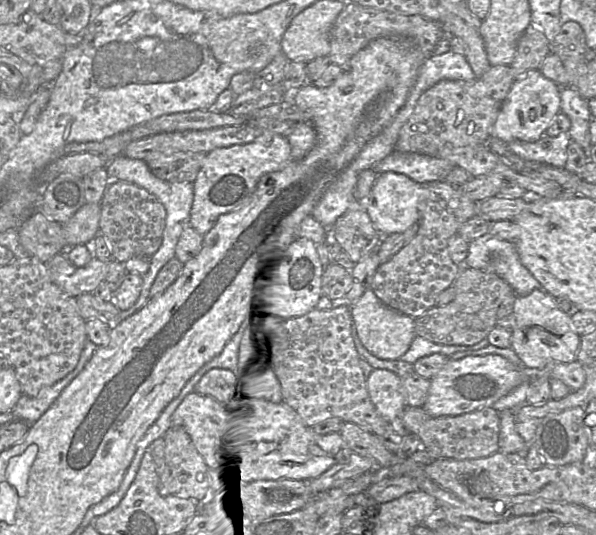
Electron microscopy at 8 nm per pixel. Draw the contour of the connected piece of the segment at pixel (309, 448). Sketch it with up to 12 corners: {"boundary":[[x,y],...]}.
{"boundary":[[190,392],[171,416],[225,481],[317,478],[353,453],[285,404]]}

